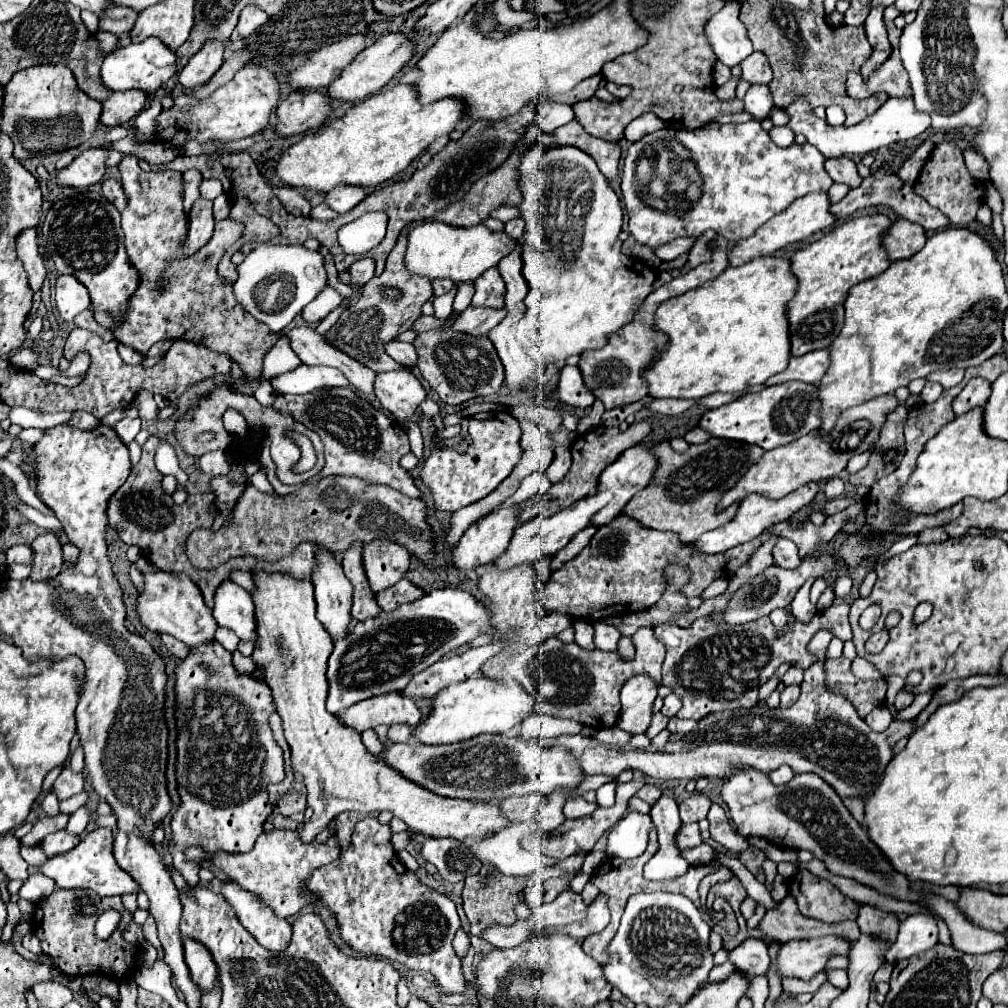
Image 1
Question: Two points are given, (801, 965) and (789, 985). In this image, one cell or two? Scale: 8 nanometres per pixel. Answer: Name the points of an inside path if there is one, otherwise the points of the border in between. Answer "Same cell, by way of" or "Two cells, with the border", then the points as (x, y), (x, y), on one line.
Two cells, with the border (783, 980), (796, 978), (809, 981), (814, 975), (826, 970)

